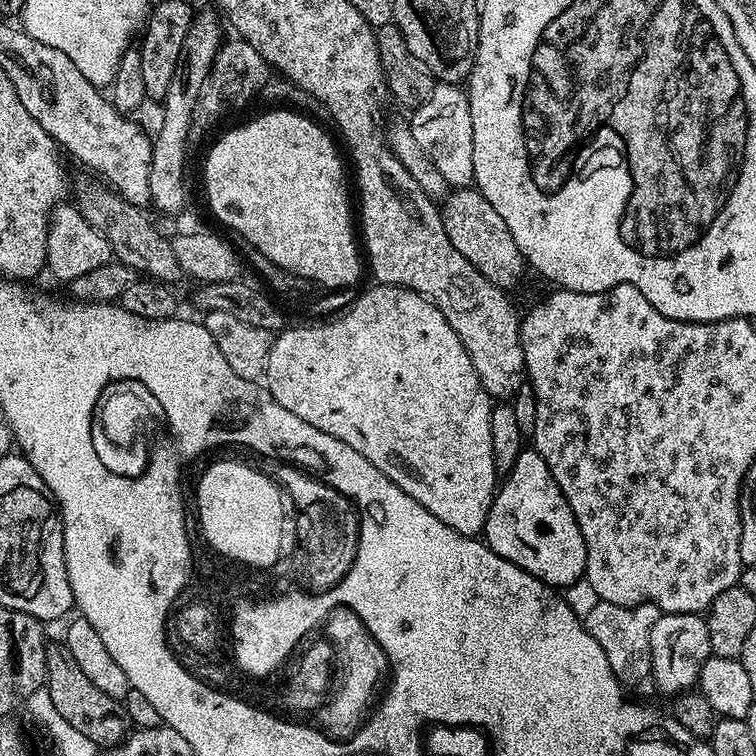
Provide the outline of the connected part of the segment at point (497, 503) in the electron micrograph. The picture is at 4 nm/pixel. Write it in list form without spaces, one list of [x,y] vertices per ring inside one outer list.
[[[525,447],[518,454],[512,471],[497,487],[482,536],[494,554],[514,562],[543,584],[550,584],[557,590],[565,590],[584,576],[586,542],[582,530],[558,482],[554,482],[550,466],[546,466],[535,447]]]

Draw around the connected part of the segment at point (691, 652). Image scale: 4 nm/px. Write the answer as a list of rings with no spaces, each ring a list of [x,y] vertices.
[[[694,612],[661,614],[658,622],[654,622],[654,626],[650,630],[650,654],[652,655],[651,679],[656,680],[657,686],[668,695],[668,698],[695,689],[702,666],[712,655],[707,619]]]

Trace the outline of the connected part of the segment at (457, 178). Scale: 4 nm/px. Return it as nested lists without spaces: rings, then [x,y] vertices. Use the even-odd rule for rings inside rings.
[[[437,83],[434,94],[411,113],[410,123],[418,146],[430,154],[449,189],[470,188],[474,184],[474,126],[470,122],[467,91],[459,84]]]

